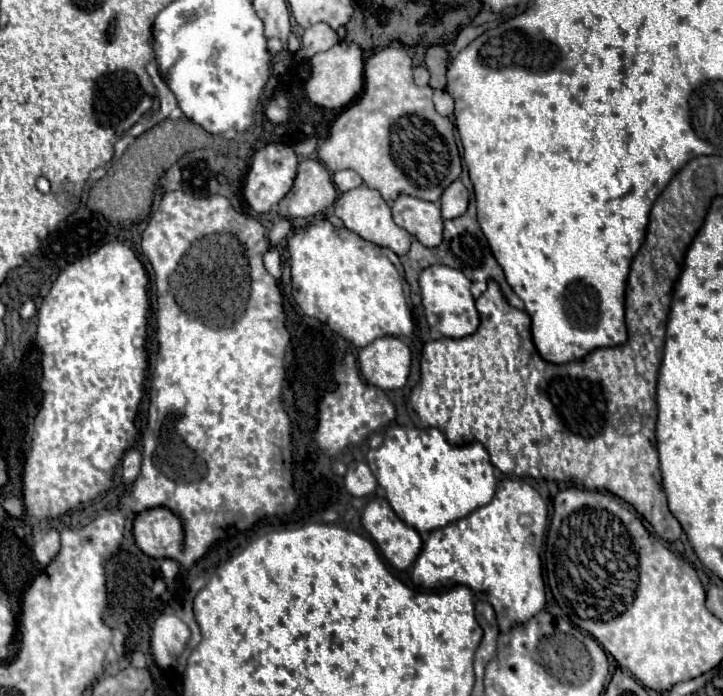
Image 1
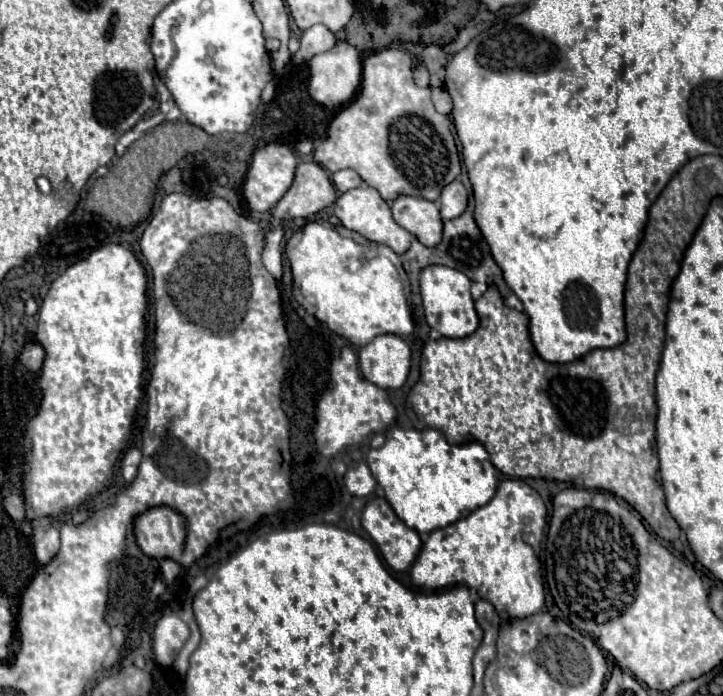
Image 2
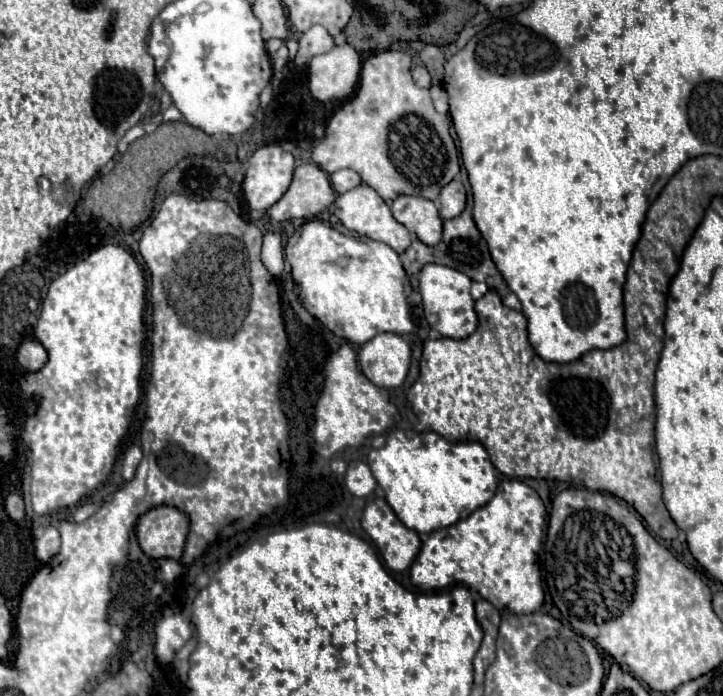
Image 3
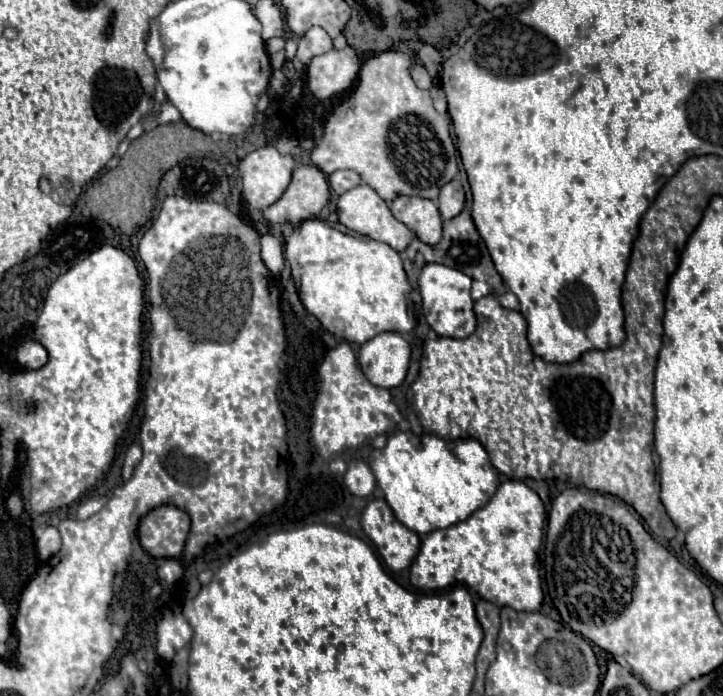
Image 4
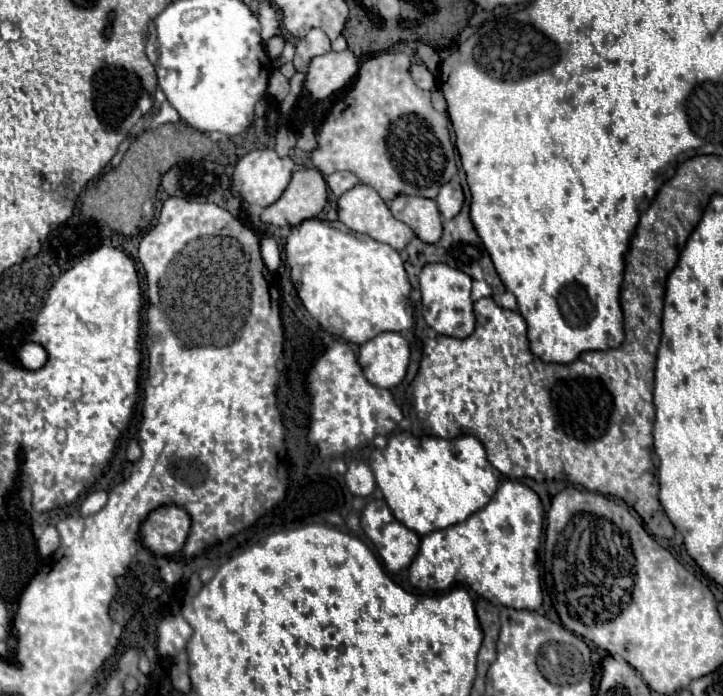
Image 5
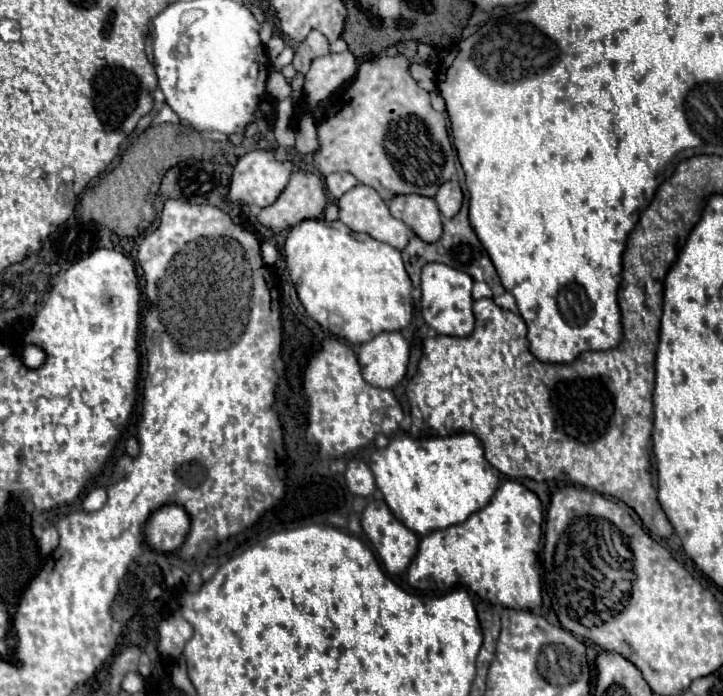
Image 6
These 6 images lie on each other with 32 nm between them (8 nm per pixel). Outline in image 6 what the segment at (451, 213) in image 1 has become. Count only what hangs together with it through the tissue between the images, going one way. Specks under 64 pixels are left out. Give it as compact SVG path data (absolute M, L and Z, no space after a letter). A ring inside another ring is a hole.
M456 180L444 182L444 186L440 186L440 190L438 190L434 200L436 200L440 212L446 218L452 218L460 210L460 204L462 204L462 190L460 190L458 182Z

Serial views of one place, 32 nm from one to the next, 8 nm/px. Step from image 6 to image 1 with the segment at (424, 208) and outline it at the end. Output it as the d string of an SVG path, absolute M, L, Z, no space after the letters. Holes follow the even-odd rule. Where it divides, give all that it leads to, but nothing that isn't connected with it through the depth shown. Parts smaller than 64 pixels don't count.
M398 196L392 204L392 216L400 228L408 230L424 246L434 248L442 242L442 216L438 204L414 196Z

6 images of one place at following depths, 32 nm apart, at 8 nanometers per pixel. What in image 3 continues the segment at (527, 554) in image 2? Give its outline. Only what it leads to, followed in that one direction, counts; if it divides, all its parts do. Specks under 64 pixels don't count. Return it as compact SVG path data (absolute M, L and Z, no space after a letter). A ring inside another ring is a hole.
M502 480L498 484L494 498L486 506L472 512L466 520L460 520L442 530L434 530L428 536L410 568L410 580L416 588L420 588L422 584L424 590L442 590L456 584L466 584L470 590L476 590L484 600L492 602L500 610L508 608L516 614L532 614L540 610L544 602L544 590L536 554L542 544L544 522L546 522L546 508L536 490L532 490L520 480Z

